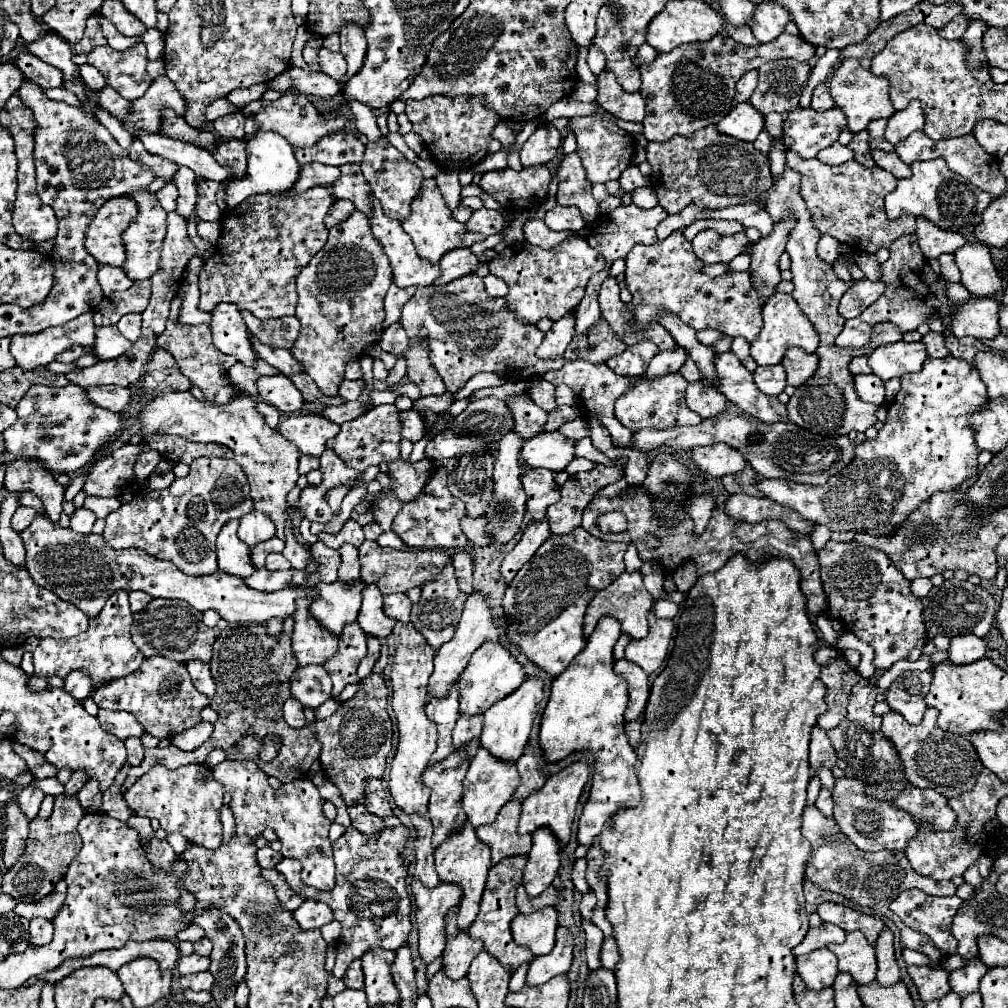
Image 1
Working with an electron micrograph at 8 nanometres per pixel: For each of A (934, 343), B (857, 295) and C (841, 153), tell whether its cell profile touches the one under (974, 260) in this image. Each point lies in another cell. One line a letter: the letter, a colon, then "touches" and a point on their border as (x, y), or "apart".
A: apart
B: apart
C: apart

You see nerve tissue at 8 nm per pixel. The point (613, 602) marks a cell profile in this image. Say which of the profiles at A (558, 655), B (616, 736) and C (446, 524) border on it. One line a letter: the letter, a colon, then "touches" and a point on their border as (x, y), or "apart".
A: touches (591, 600)
B: touches (607, 616)
C: apart

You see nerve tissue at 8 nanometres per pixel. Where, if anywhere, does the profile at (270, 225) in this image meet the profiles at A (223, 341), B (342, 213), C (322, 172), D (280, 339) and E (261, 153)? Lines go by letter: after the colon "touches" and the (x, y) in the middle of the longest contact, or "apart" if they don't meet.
A: touches (224, 302)
B: touches (325, 216)
C: touches (307, 189)
D: touches (262, 319)
E: touches (254, 195)

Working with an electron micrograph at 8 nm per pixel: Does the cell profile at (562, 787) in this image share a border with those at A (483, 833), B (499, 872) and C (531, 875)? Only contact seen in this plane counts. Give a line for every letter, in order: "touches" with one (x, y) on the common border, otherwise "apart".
A: touches (518, 823)
B: apart
C: touches (551, 833)

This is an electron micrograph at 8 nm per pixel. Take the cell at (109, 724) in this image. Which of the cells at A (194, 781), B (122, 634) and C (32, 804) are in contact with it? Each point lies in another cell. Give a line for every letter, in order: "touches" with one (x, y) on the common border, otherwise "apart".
A: apart
B: apart
C: apart

